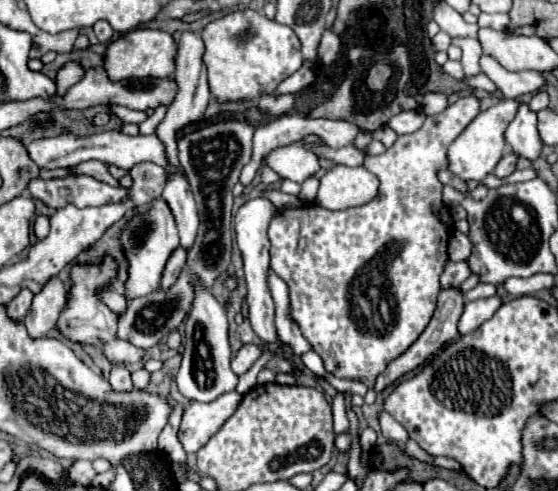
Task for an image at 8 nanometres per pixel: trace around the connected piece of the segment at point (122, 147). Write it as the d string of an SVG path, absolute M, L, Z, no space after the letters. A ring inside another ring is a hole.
M104 130L104 132L98 132L98 134L92 134L92 136L74 136L70 132L66 134L60 134L60 136L54 136L54 138L40 138L40 140L34 140L28 144L28 152L32 156L32 160L40 166L40 168L72 168L80 162L88 162L88 160L100 160L100 162L106 162L106 164L114 164L118 168L124 168L124 170L130 170L134 164L140 164L144 160L150 160L154 164L160 164L168 176L172 174L180 174L186 178L186 172L182 166L172 166L166 158L166 148L164 144L160 142L160 138L156 134L150 134L150 136L126 136L122 132L116 132L116 130Z

